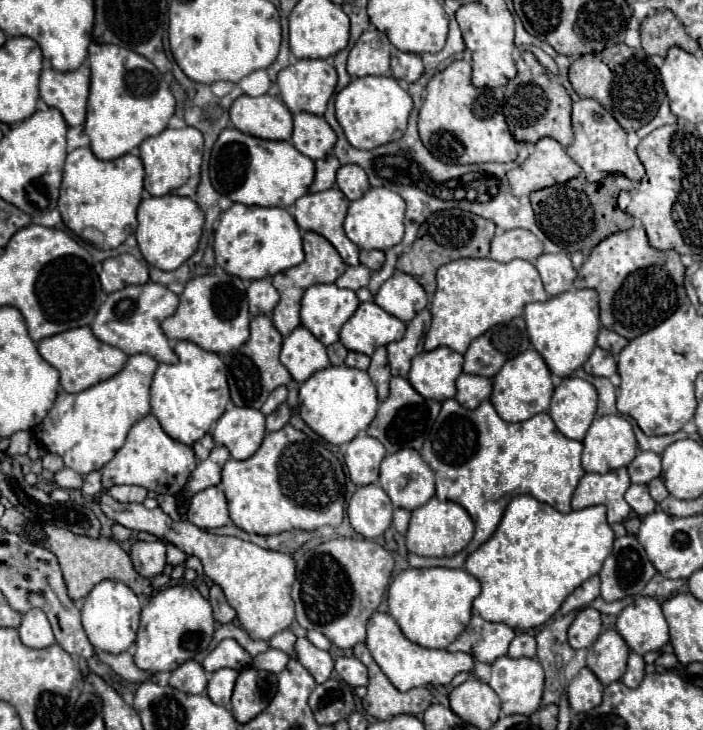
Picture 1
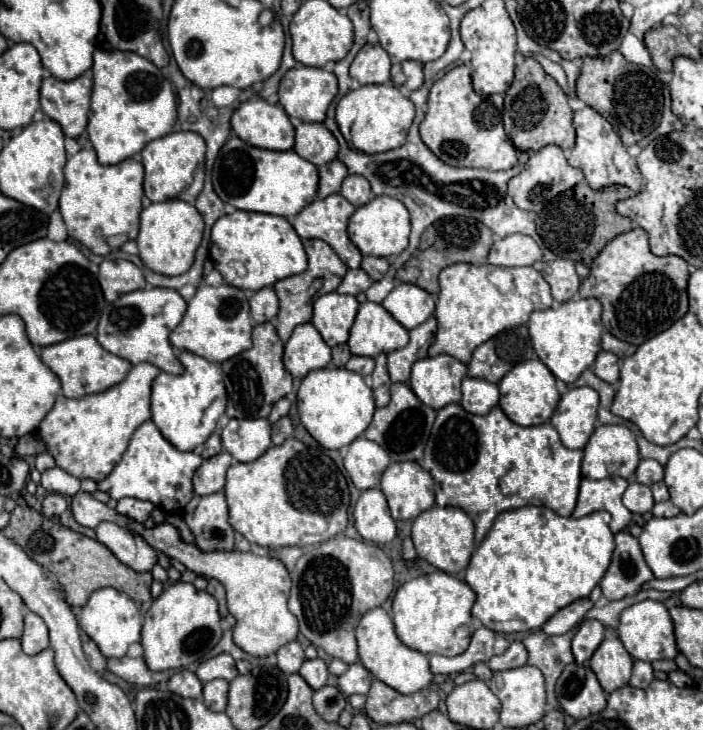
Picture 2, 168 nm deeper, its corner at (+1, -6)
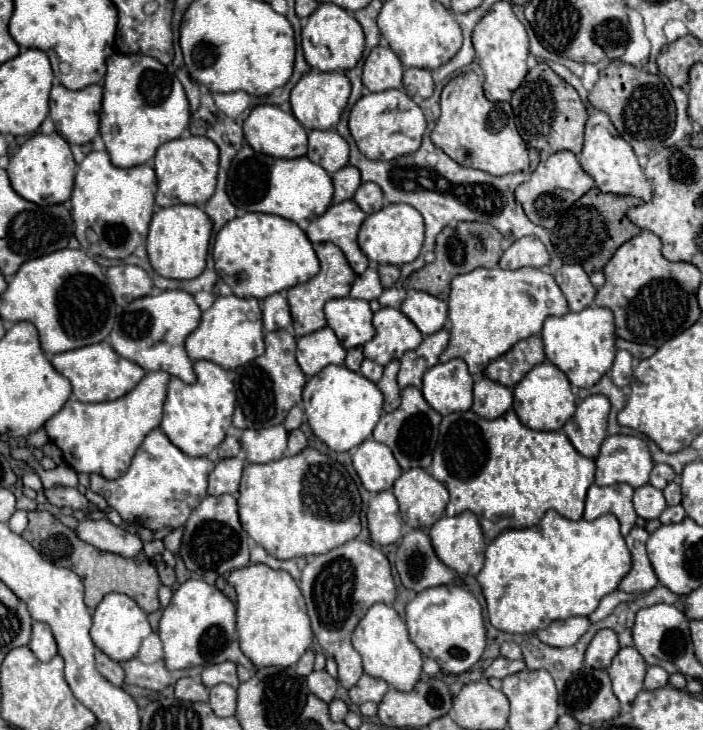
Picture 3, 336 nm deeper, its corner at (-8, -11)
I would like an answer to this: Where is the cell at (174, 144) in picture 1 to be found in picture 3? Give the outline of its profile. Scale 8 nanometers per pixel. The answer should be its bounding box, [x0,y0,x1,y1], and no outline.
[154,136,218,206]

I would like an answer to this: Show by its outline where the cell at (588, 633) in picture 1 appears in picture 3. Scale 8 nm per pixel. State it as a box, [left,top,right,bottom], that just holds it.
[586,628,620,670]

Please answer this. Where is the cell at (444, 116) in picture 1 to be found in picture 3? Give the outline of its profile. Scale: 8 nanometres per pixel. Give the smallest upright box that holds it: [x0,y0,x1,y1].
[432,72,528,176]

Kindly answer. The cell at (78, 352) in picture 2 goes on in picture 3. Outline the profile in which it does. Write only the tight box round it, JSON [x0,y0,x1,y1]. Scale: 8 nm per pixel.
[52,342,146,402]

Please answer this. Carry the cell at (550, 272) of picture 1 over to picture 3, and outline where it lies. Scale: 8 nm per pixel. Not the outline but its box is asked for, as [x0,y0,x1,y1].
[556,264,596,312]

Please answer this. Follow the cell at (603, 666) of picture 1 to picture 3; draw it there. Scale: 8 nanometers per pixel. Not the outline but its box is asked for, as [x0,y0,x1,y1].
[608,646,646,710]

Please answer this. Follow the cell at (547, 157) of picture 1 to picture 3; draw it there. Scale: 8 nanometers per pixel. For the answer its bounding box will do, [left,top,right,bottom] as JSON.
[516,150,594,228]

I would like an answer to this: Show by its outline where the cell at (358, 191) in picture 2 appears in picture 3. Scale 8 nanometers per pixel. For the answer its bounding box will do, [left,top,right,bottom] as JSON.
[354,182,384,214]

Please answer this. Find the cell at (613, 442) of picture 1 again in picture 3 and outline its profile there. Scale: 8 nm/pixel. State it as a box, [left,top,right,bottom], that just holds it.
[596,436,652,488]

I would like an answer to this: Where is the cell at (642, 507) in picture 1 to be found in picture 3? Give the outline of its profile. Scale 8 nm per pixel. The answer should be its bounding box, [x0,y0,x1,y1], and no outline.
[634,484,668,520]

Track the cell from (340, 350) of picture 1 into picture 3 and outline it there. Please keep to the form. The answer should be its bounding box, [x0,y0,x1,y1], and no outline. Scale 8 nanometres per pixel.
[346,346,364,372]

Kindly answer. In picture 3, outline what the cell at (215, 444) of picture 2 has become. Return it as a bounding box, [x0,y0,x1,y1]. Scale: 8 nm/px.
[218,436,240,458]

